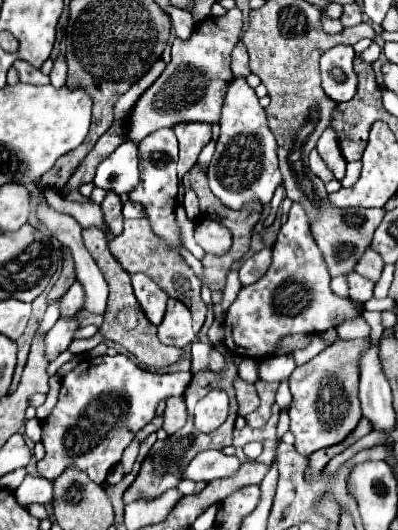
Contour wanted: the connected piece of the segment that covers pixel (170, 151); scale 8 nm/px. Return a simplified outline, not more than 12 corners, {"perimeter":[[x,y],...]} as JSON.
{"perimeter":[[173,129],[139,143],[139,185],[145,205],[159,237],[179,251],[175,221],[179,179]]}

